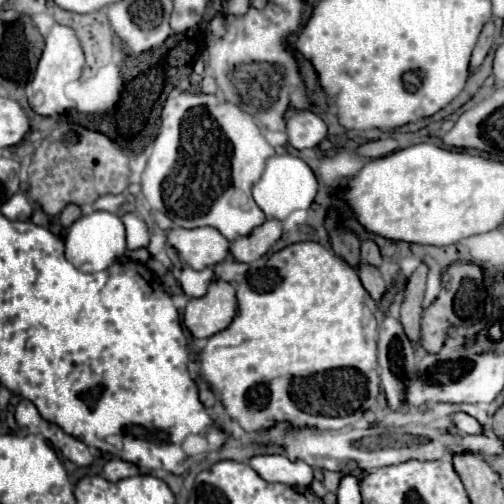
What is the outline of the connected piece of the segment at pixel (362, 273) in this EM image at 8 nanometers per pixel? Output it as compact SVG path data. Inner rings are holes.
M360 262L360 266L358 266L358 276L360 276L364 288L370 292L370 296L372 296L374 300L380 300L382 294L386 292L386 282L384 282L384 278L382 278L382 272L380 272L376 266L372 266L372 264Z

